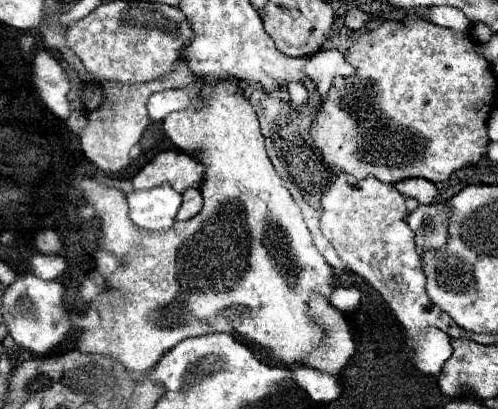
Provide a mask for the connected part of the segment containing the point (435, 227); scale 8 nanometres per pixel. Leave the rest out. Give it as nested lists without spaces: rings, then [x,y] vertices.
[[[445,201],[419,205],[409,217],[407,225],[415,233],[417,251],[437,251],[447,243],[447,225],[451,209]]]

